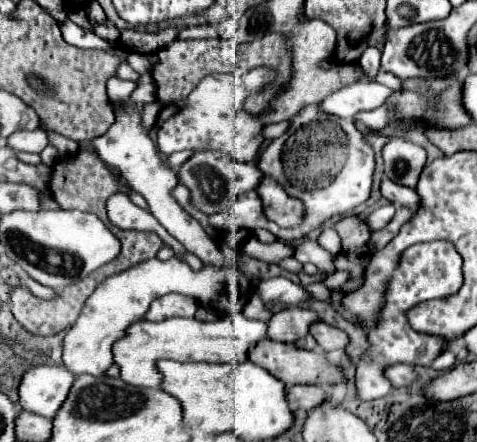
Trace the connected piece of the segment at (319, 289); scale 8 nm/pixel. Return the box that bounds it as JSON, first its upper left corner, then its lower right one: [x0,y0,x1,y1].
[306,283,330,302]

